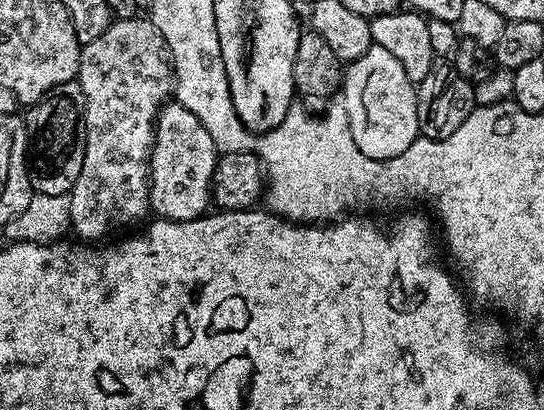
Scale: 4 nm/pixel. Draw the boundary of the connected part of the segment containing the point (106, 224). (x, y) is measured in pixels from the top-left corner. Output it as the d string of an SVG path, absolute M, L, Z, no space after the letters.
M114 19L109 28L86 43L81 50L81 65L77 68L76 79L85 95L87 142L83 154L83 170L79 170L79 178L69 194L69 223L72 231L77 231L81 235L78 237L85 242L101 242L109 238L104 236L109 236L128 224L140 225L151 212L149 156L153 152L153 129L158 112L165 107L174 91L175 77L163 34L159 34L152 19L141 19Z

